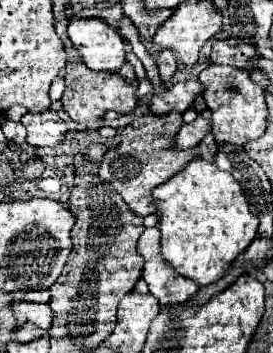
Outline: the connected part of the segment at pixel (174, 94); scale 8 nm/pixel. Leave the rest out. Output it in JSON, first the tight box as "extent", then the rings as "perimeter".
{"extent":[148,79,204,117],"perimeter":[[[188,79],[188,81],[172,85],[170,89],[154,91],[150,97],[148,109],[152,115],[158,115],[158,117],[168,115],[170,111],[184,113],[186,109],[192,107],[194,99],[202,93],[204,93],[204,85],[198,79]]]}

